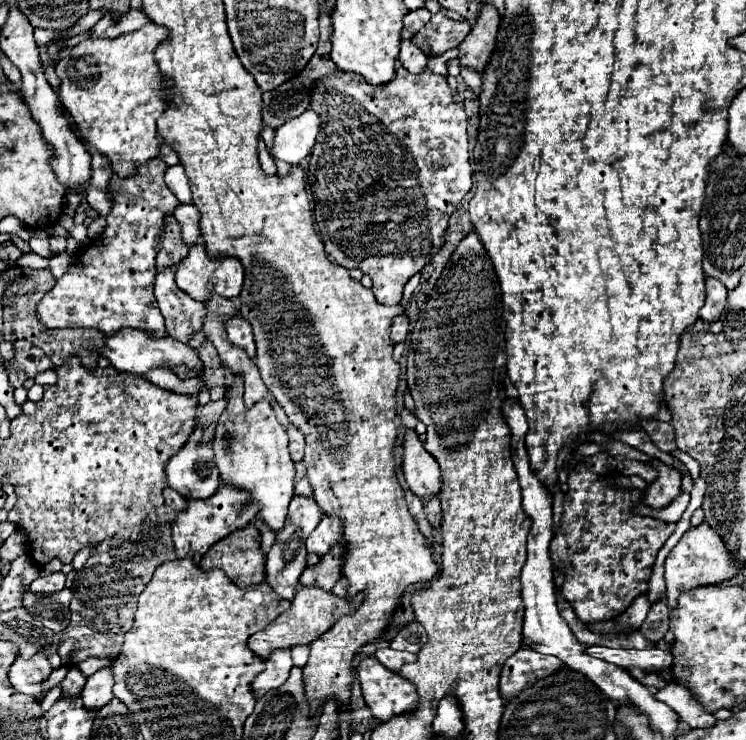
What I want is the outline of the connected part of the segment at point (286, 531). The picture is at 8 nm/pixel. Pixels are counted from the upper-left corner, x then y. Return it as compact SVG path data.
M294 497L292 499L290 511L288 511L288 517L286 517L286 525L276 533L276 543L272 547L274 557L266 559L266 583L282 599L292 601L294 595L296 595L294 587L298 585L298 579L300 579L300 575L302 575L302 571L306 567L306 547L304 547L304 541L316 529L316 525L320 523L320 517L322 517L322 511L320 511L320 507L316 505L314 499L310 499L310 497Z

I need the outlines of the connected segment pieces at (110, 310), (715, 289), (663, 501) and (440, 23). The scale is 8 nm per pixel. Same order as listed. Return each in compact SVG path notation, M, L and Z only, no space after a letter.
M156 157L140 167L140 175L132 177L112 177L108 183L108 195L112 199L112 211L108 213L106 221L108 227L104 229L102 235L98 235L94 241L86 245L82 255L70 263L68 271L56 281L54 289L44 295L44 299L38 303L38 319L46 327L94 327L102 333L116 333L116 329L132 327L132 329L142 329L142 331L152 331L160 337L166 337L166 327L164 327L164 317L158 309L156 297L154 297L154 277L156 277L156 255L158 255L158 245L162 239L162 227L164 219L168 215L174 215L176 205L180 201L176 195L168 189L164 183L164 173L168 165Z
M706 277L706 303L700 309L700 317L704 321L712 323L720 319L726 305L726 293L728 289L720 281L716 281L714 277Z
M656 459L652 467L658 471L658 479L644 491L644 503L660 509L670 505L680 495L680 473L674 467L668 467Z
M444 13L432 15L432 19L412 37L412 41L420 47L420 51L428 57L436 57L446 53L448 49L456 49L464 37L470 33L468 21L454 21Z

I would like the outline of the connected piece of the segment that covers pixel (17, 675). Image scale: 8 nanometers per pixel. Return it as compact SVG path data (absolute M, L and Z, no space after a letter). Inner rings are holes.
M34 655L30 659L18 657L10 667L10 683L16 691L42 699L48 691L42 689L42 681L46 681L52 673L52 665L46 655Z

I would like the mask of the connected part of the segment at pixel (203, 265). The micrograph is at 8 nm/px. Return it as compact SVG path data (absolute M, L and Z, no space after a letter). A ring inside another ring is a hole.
M204 245L190 247L188 259L184 259L176 271L176 285L196 301L208 301L210 293L216 293L216 295L226 297L226 299L234 299L240 295L242 283L244 283L244 269L242 269L240 261L230 259L230 257L210 259Z

